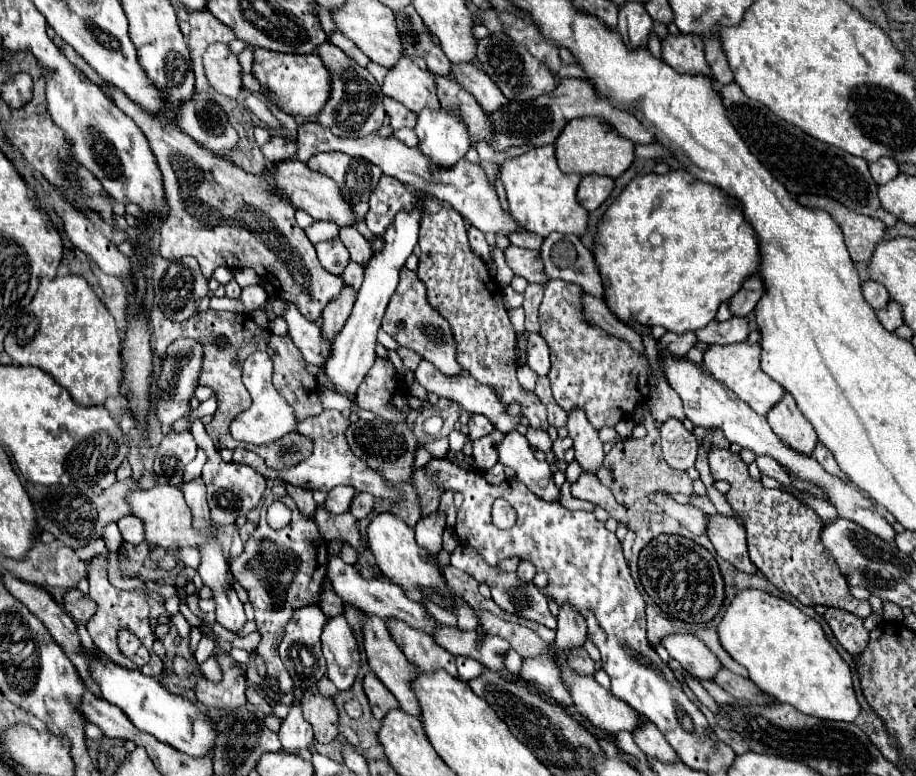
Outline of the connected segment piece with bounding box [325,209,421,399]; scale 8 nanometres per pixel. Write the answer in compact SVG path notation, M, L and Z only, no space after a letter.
M413 209L409 213L401 211L395 215L393 223L389 225L387 233L383 235L383 249L371 257L371 261L365 267L365 281L361 291L357 293L357 301L353 305L353 311L341 329L339 337L335 337L335 343L331 347L329 361L325 365L325 377L331 383L331 391L337 395L343 395L347 399L353 399L367 377L369 369L375 361L375 343L377 343L377 331L381 327L381 317L387 309L387 303L397 287L399 271L405 265L405 259L413 253L413 247L417 245L417 233L419 233L419 219L421 211Z

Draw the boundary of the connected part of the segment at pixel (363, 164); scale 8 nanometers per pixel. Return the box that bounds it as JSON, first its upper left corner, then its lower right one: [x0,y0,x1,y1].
[307,151,381,203]

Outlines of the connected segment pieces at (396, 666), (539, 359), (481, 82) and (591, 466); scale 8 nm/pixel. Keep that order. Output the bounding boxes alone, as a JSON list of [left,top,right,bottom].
[[363,615,419,715],[527,333,549,375],[451,63,507,113],[567,409,605,473]]

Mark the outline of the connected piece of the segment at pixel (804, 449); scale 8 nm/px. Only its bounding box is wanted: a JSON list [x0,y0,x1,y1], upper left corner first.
[767,393,817,453]

